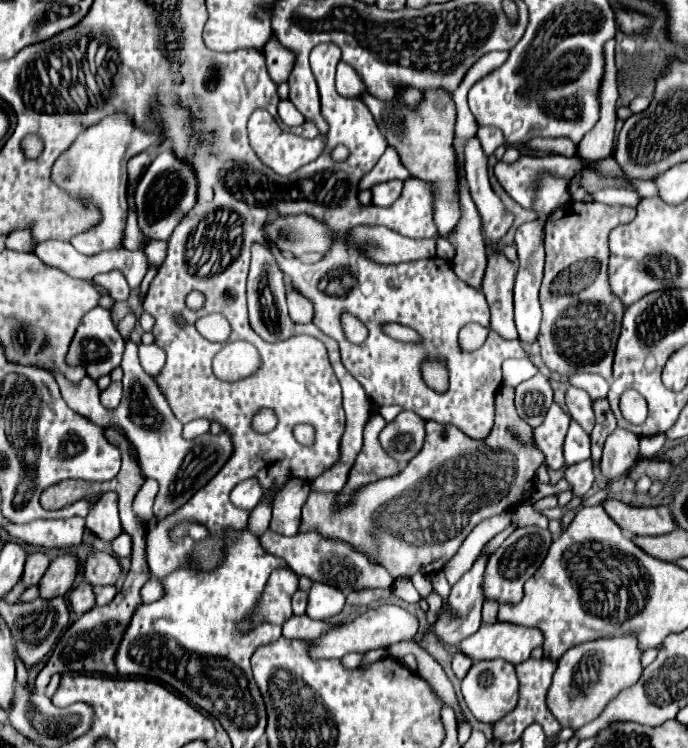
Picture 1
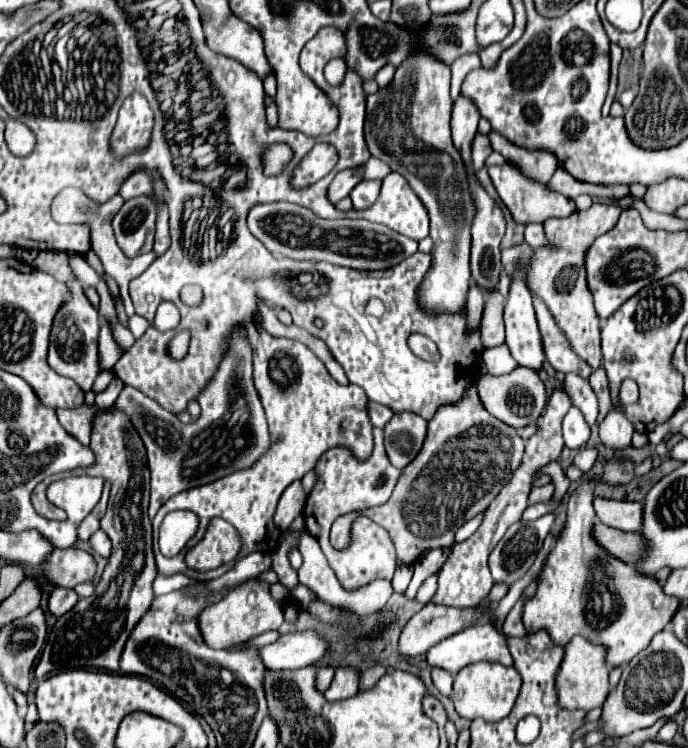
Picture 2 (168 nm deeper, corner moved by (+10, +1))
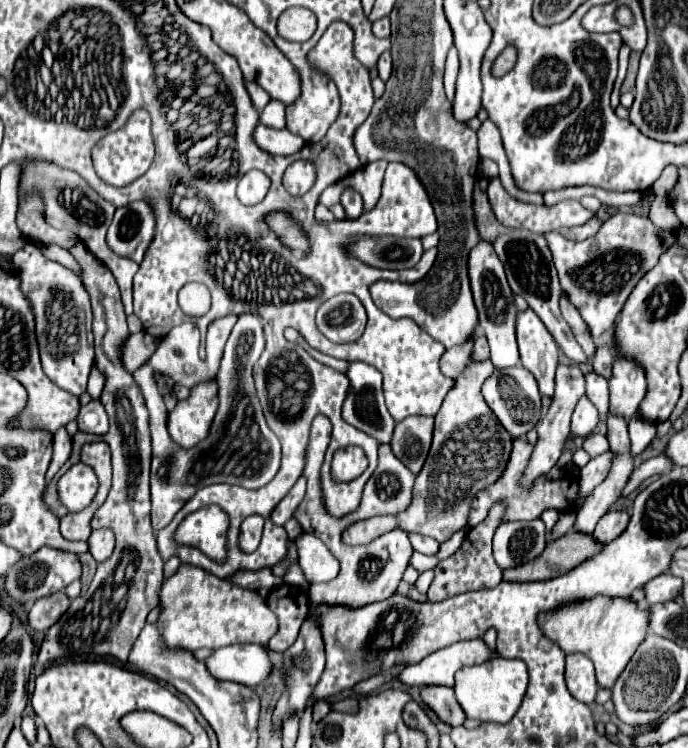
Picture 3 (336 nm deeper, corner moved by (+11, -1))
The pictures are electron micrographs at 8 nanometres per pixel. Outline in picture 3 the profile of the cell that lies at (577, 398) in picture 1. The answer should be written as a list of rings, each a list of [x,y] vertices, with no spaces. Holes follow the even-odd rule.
[[[589,372],[585,374],[585,396],[595,404],[595,408],[599,410],[599,414],[607,414],[609,410],[609,388],[607,388],[607,382],[597,376],[595,372]]]

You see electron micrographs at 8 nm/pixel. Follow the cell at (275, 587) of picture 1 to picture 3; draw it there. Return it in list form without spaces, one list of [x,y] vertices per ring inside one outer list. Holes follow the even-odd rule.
[[[181,564],[179,570],[163,580],[161,588],[163,614],[157,620],[161,636],[169,646],[199,650],[199,648],[223,648],[229,644],[267,644],[277,634],[277,616],[269,610],[267,602],[257,590],[239,588],[221,580],[197,566]]]

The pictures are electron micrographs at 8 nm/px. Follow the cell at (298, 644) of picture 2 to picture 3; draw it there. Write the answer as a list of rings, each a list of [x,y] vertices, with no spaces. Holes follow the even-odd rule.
[[[231,644],[215,650],[205,662],[215,678],[245,686],[263,684],[273,672],[269,650],[261,644]]]

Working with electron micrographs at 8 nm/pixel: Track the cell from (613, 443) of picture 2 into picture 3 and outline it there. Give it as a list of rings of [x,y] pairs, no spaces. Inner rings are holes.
[[[615,360],[609,390],[609,412],[629,422],[637,410],[637,404],[645,396],[645,374],[641,372],[641,368],[637,368],[637,364],[629,364],[629,360]]]

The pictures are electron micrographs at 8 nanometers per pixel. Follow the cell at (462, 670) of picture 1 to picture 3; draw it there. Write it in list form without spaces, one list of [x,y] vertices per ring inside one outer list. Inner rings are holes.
[[[425,686],[421,688],[421,698],[423,702],[437,712],[437,716],[451,724],[451,726],[461,726],[465,720],[465,714],[461,712],[461,706],[457,704],[455,696],[453,696],[453,688],[449,686]]]

